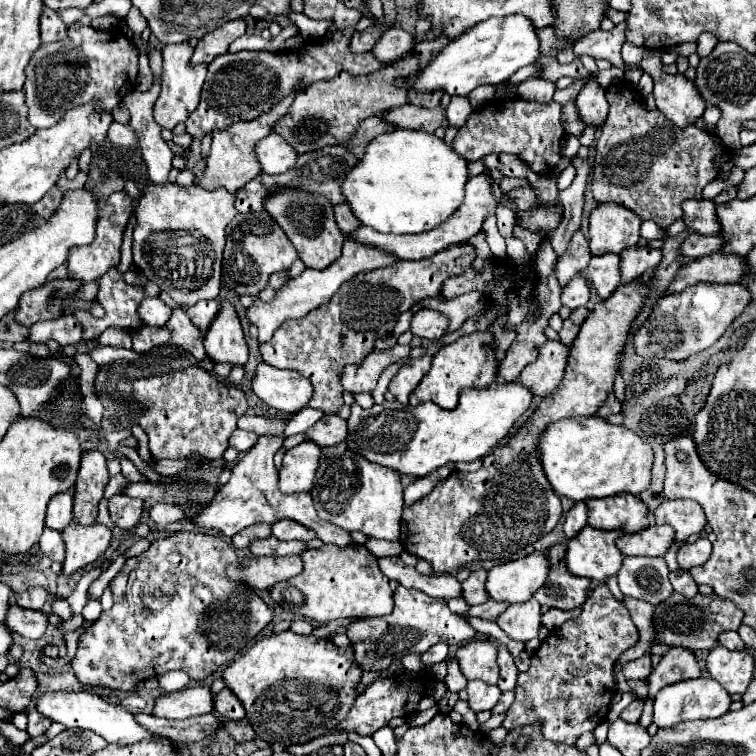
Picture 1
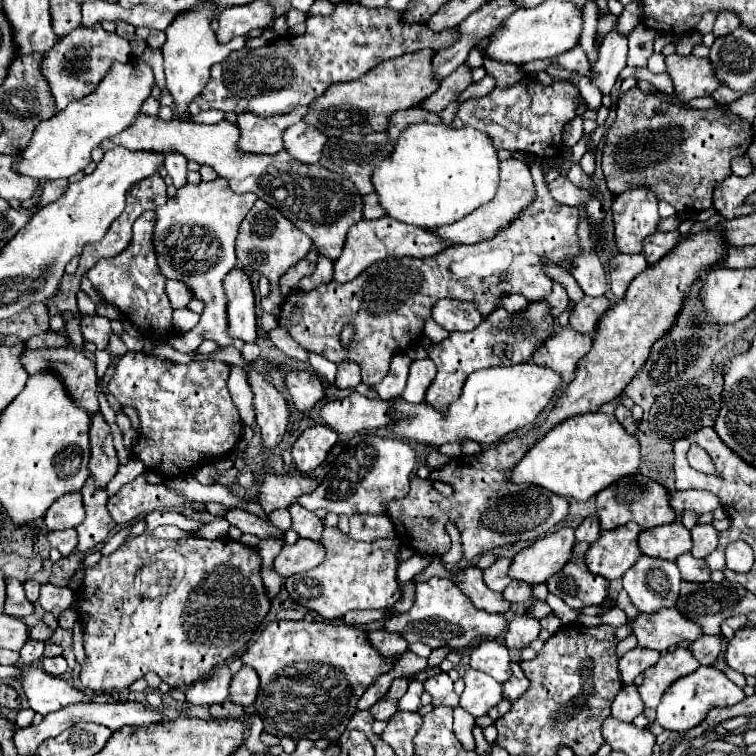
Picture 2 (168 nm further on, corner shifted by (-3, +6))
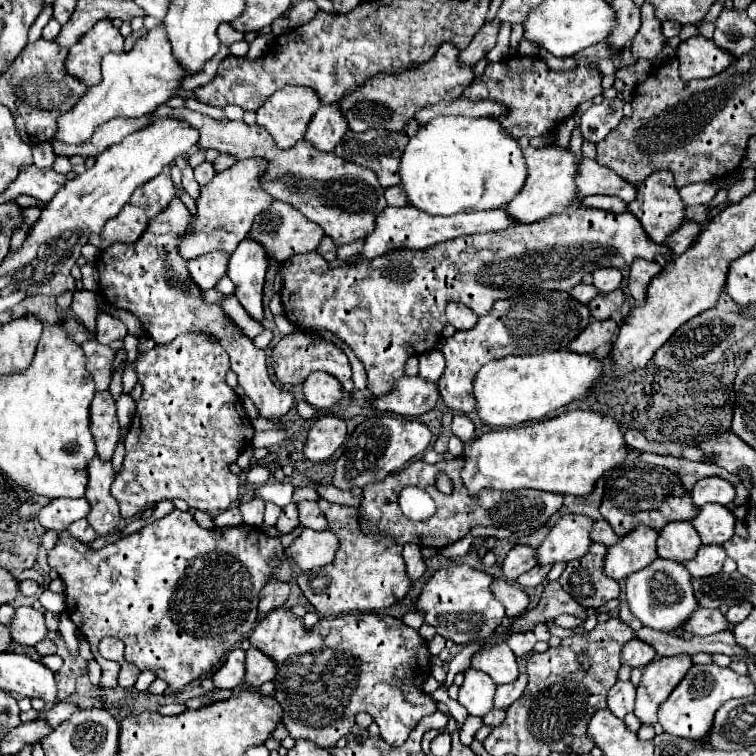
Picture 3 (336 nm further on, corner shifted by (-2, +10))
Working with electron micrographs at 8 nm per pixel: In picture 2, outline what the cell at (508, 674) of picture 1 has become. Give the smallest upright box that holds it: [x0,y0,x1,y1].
[503,662,529,702]

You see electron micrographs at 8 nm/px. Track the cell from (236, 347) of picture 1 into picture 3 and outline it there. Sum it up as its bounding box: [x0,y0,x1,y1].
[228,238,268,322]

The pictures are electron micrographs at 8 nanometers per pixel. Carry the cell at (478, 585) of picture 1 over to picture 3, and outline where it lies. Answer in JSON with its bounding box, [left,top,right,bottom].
[502,546,536,582]

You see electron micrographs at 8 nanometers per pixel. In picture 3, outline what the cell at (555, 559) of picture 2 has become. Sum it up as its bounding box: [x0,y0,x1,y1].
[536,514,592,566]

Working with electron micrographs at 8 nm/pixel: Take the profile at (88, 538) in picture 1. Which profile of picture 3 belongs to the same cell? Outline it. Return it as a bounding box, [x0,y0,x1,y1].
[86,458,120,536]

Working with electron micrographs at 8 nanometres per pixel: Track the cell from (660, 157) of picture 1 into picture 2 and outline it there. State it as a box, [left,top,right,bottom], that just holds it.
[601,86,755,214]

